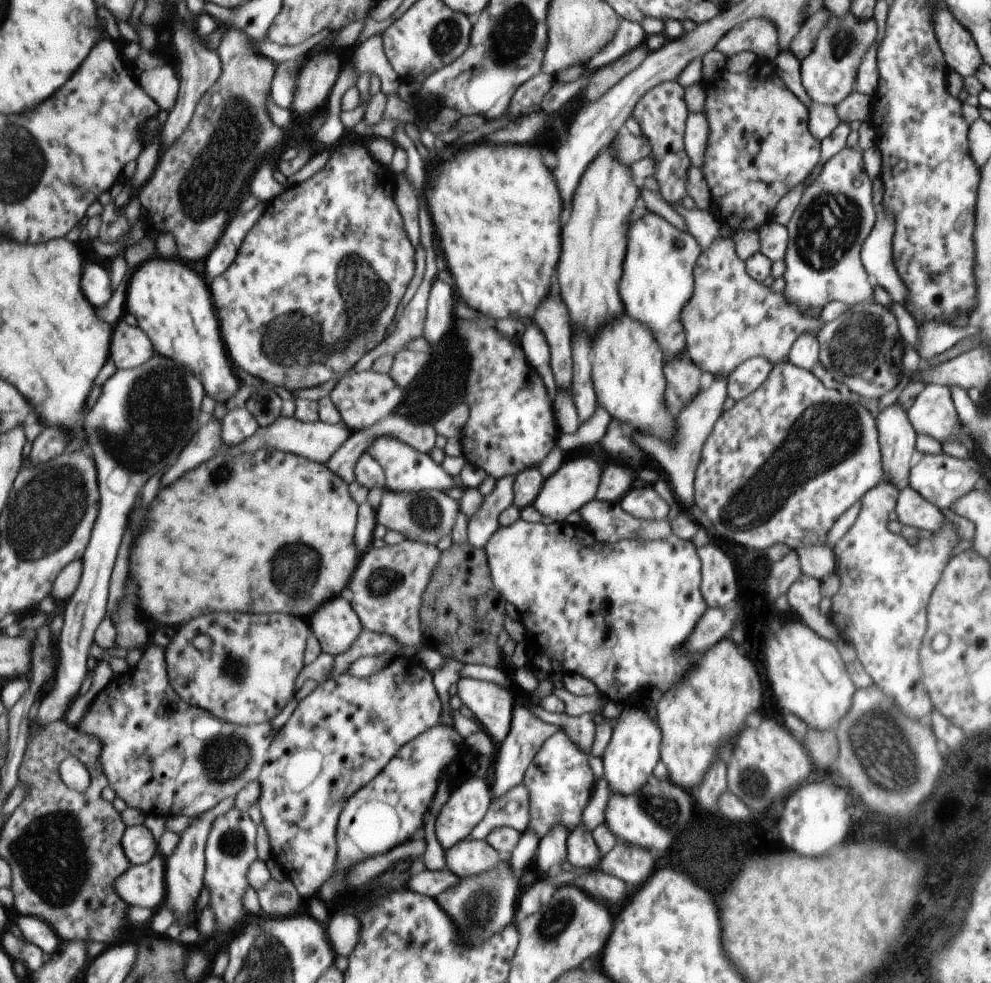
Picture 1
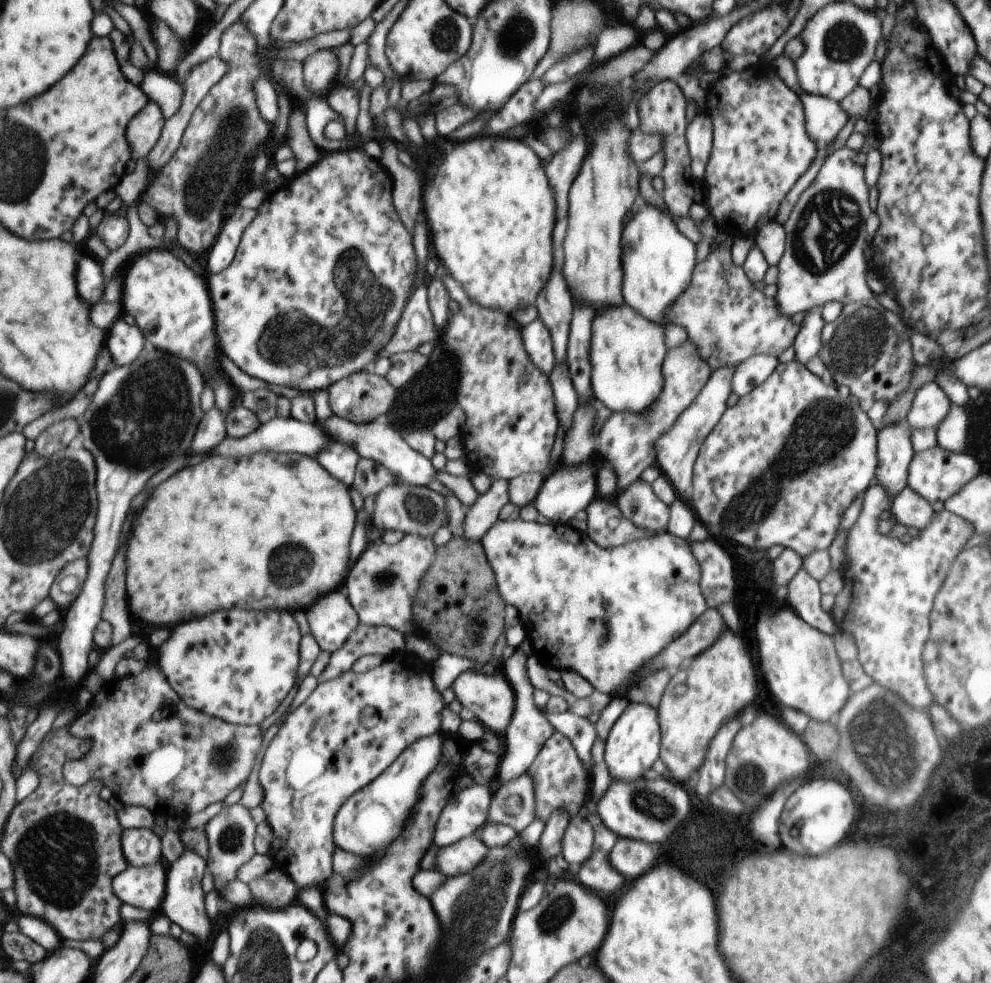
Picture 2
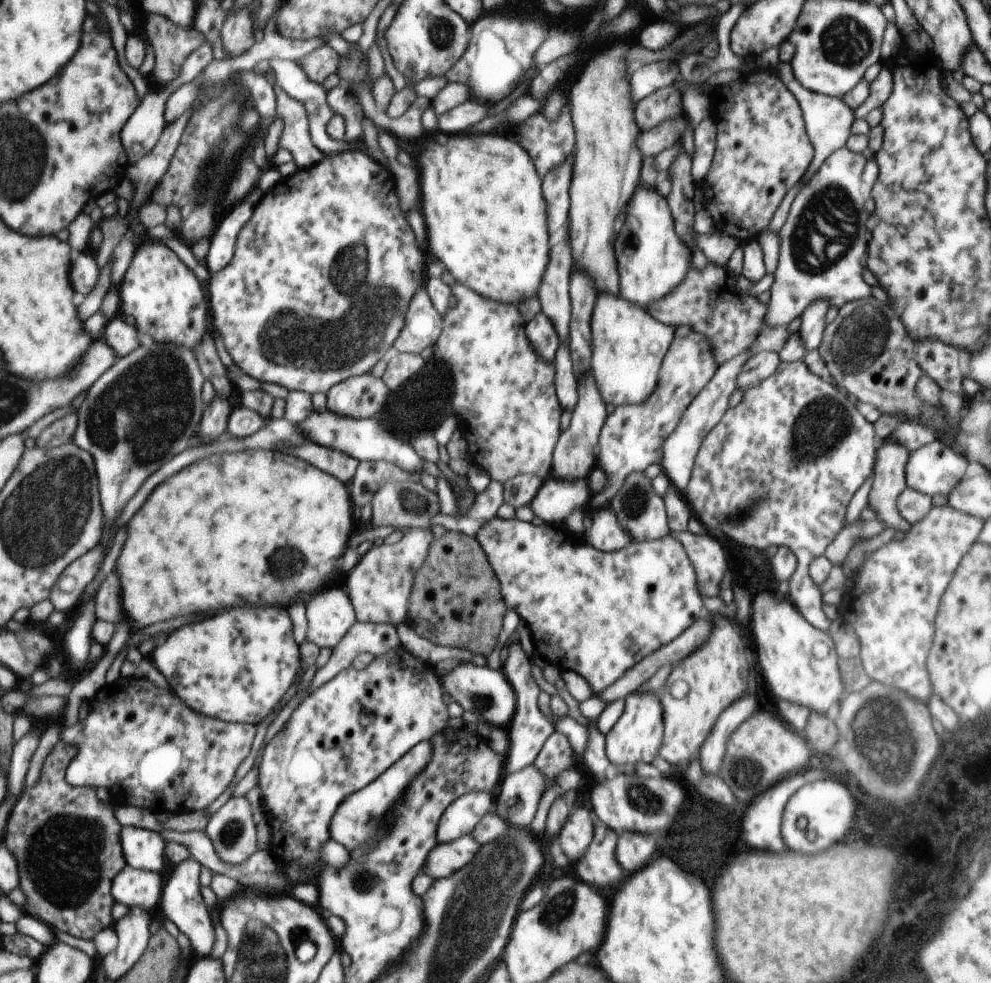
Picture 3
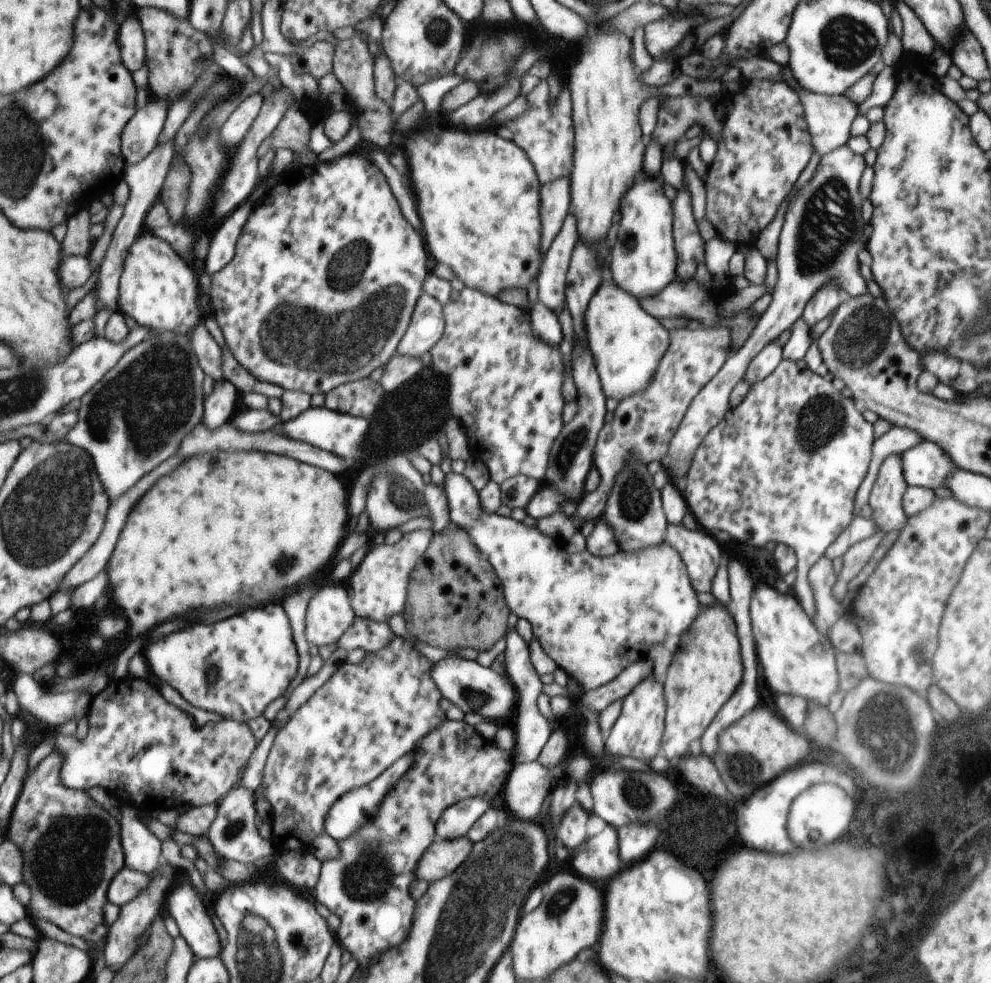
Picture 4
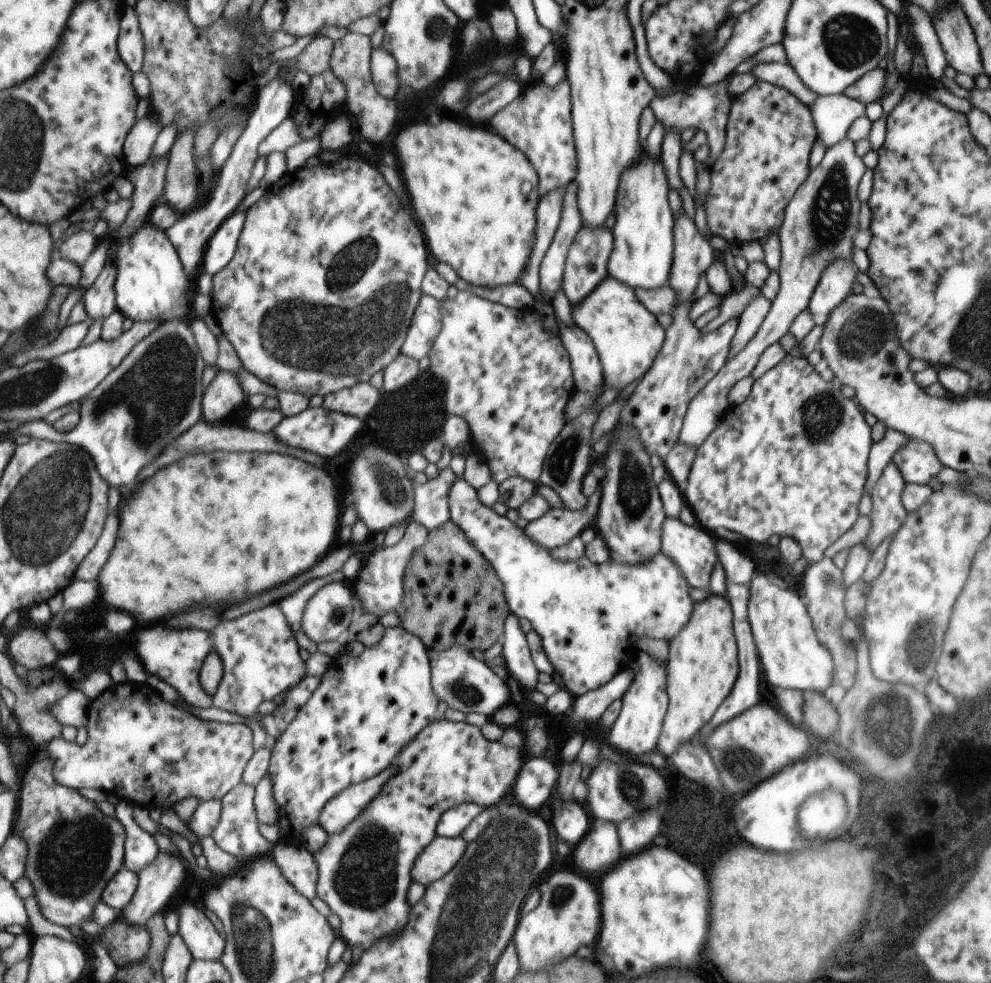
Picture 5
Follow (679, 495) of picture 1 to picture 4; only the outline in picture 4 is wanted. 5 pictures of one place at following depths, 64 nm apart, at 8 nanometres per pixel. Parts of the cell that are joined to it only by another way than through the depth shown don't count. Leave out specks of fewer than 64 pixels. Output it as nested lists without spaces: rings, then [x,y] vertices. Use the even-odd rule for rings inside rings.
[[[848,144],[822,156],[814,176],[802,186],[788,202],[788,208],[778,242],[776,266],[778,282],[771,292],[768,310],[757,320],[752,334],[744,346],[734,351],[702,390],[692,399],[682,424],[668,444],[664,466],[669,478],[682,482],[690,470],[692,458],[704,437],[726,416],[730,410],[728,397],[740,380],[745,378],[750,363],[761,354],[762,349],[776,341],[778,336],[791,328],[805,312],[809,301],[826,284],[834,284],[840,294],[840,303],[848,298],[869,292],[869,285],[860,273],[858,254],[866,246],[864,238],[864,215],[860,196],[860,176],[864,172],[865,156],[854,154]]]

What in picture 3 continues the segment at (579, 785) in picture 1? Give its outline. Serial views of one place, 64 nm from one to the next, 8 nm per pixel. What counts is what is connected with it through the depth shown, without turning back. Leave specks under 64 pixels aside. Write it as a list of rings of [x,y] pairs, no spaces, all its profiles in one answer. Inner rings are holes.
[[[555,730],[542,746],[533,764],[546,776],[550,787],[564,770],[572,770],[574,766],[574,750],[566,735]]]

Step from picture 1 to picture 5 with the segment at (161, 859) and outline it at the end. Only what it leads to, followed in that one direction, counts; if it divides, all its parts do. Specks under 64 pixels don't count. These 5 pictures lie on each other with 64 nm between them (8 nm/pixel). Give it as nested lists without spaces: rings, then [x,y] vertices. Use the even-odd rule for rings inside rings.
[[[121,870],[106,888],[103,902],[119,914],[132,904],[140,886],[140,875],[132,870]]]

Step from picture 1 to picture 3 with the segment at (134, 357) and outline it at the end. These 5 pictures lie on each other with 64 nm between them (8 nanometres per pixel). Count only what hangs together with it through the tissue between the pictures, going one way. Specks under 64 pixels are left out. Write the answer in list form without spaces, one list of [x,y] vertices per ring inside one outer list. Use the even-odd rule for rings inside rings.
[[[119,312],[111,319],[105,333],[105,340],[112,348],[117,349],[120,358],[124,358],[141,347],[140,333],[139,327],[137,325],[130,326],[126,322],[125,315]]]

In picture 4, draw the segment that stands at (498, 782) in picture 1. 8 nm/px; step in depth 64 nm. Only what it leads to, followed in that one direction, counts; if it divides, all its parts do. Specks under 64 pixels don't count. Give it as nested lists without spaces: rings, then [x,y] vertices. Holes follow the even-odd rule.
[[[516,628],[506,630],[506,648],[504,650],[505,670],[504,675],[510,680],[517,695],[516,709],[512,715],[511,723],[516,736],[516,748],[513,752],[513,766],[528,761],[537,760],[546,746],[554,729],[550,728],[548,720],[540,714],[536,705],[536,698],[542,692],[543,683],[536,672],[529,655],[529,646],[517,632]]]

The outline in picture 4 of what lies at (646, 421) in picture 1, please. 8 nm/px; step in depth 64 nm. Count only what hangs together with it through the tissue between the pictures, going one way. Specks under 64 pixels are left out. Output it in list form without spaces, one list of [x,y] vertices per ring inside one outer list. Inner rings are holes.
[[[604,277],[600,288],[590,298],[584,312],[584,326],[606,398],[628,399],[644,392],[653,382],[672,333],[652,316],[640,308],[632,293],[622,289],[611,277]]]

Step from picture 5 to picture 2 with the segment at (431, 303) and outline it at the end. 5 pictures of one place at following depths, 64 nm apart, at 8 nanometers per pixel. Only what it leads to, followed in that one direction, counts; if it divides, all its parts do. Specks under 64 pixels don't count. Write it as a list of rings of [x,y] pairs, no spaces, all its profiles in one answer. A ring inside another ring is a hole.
[[[428,280],[422,282],[413,291],[404,314],[397,324],[397,332],[393,339],[382,348],[379,357],[416,351],[420,345],[435,341],[440,337],[434,326],[434,316],[432,316],[432,310],[428,304],[427,294]]]

